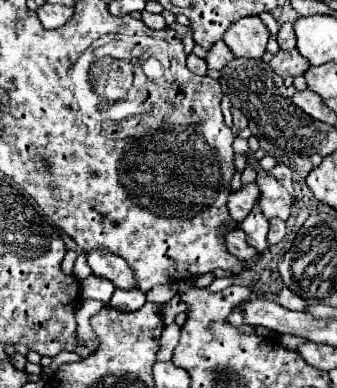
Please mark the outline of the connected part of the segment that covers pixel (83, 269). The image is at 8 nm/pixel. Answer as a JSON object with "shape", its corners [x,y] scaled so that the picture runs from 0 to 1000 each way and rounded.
{"shape":[[[231,655],[231,670],[226,670],[226,680],[220,680],[220,701],[214,701],[214,706],[220,706],[231,722],[255,716],[261,706],[273,706],[273,696],[267,696],[267,686],[261,686],[249,655]]]}

